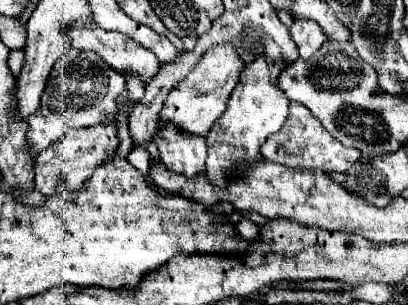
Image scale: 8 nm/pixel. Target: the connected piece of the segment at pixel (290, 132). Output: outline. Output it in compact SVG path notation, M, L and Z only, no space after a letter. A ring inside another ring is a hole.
M290 103L290 115L286 123L278 131L278 135L272 135L262 145L260 151L264 159L280 163L284 167L292 167L292 169L322 169L322 171L344 173L346 169L350 169L354 163L360 161L360 153L354 151L354 147L350 149L350 147L344 147L342 143L334 143L332 135L300 103Z

